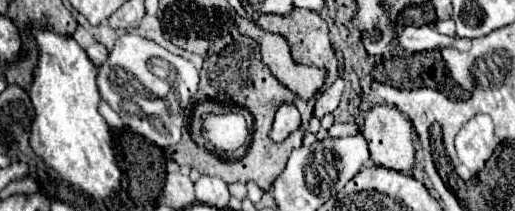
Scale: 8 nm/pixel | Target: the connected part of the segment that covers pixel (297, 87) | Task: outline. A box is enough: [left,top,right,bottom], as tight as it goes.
[244,20,326,100]

